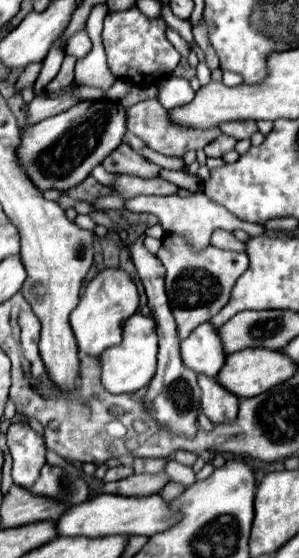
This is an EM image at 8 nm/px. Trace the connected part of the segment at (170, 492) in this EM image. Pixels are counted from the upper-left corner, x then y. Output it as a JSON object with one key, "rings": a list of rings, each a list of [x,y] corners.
{"rings":[[[168,483],[161,491],[160,496],[167,501],[176,498],[185,490],[185,487],[178,483]]]}

